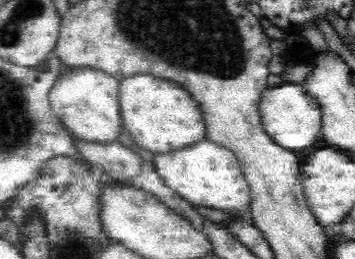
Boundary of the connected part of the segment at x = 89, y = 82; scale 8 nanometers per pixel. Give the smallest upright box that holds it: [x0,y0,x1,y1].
[48,66,119,142]

